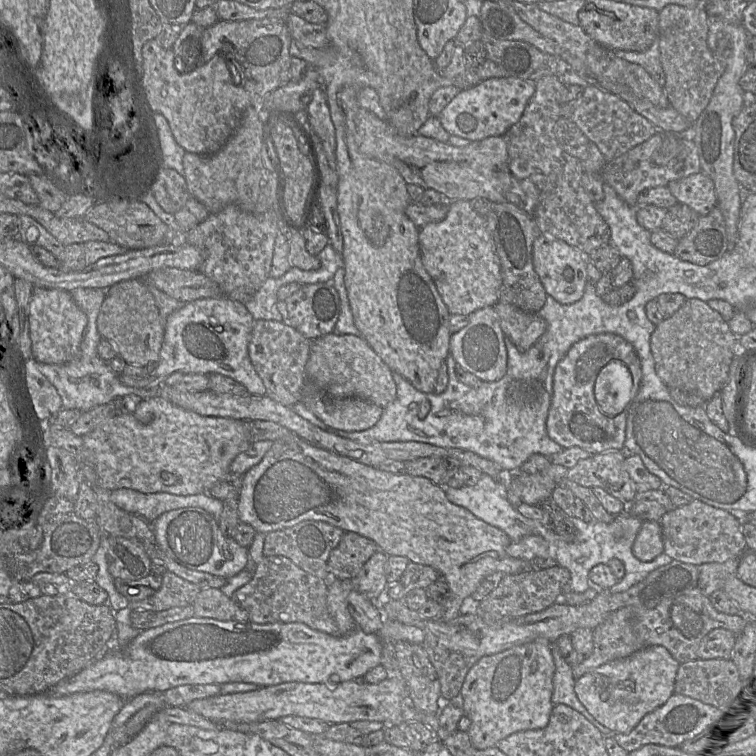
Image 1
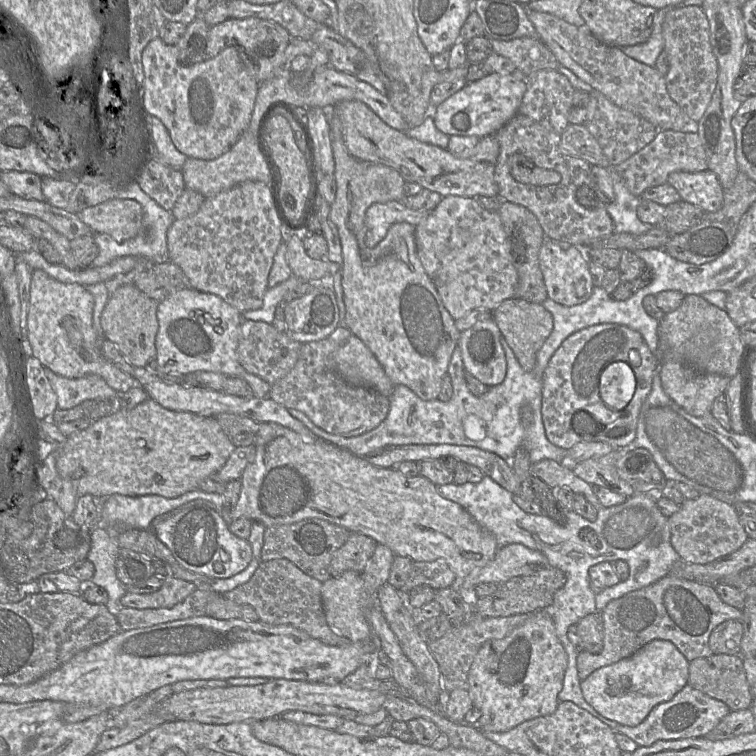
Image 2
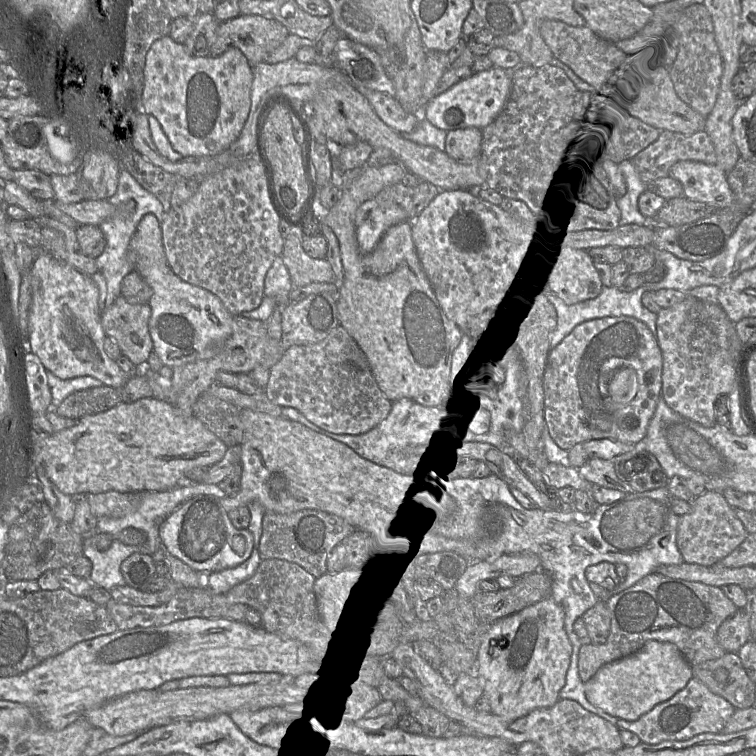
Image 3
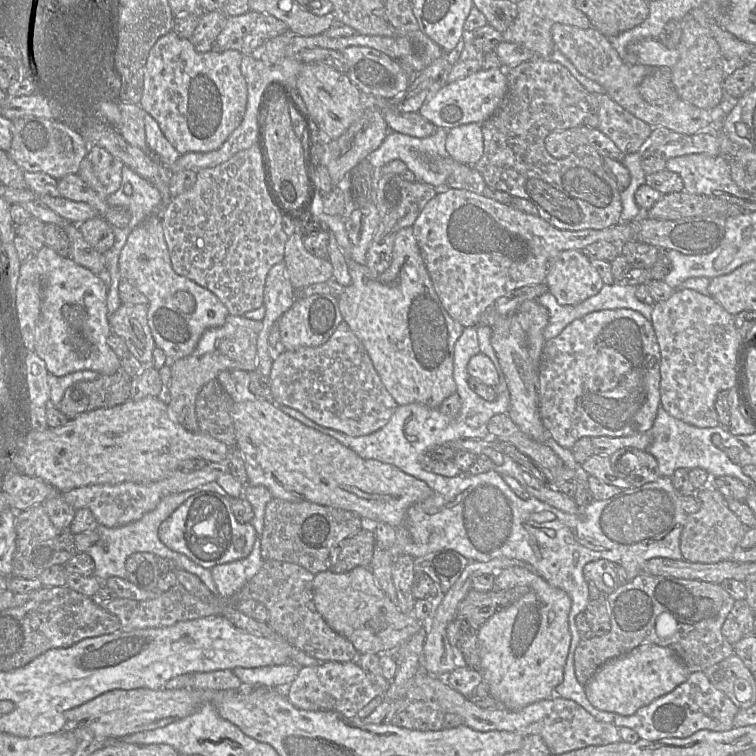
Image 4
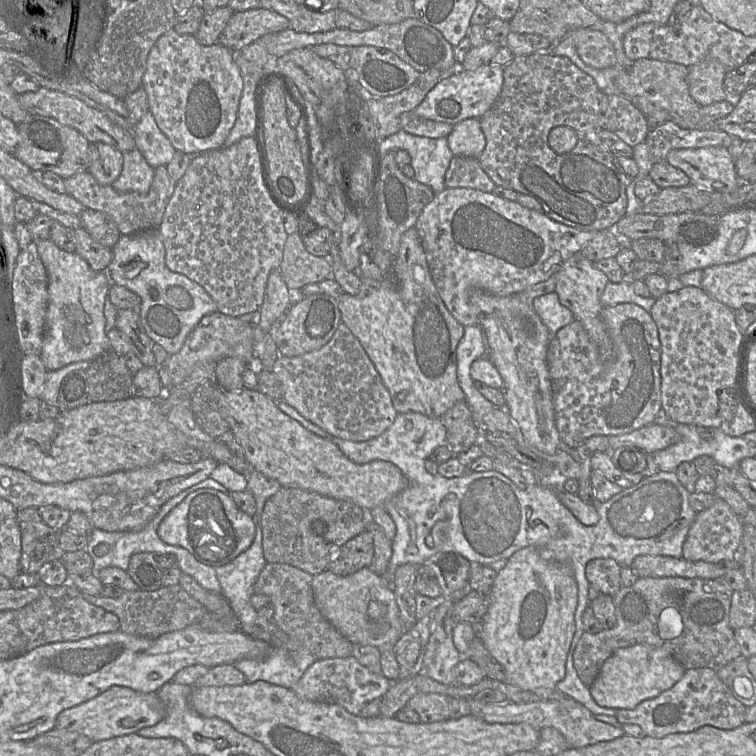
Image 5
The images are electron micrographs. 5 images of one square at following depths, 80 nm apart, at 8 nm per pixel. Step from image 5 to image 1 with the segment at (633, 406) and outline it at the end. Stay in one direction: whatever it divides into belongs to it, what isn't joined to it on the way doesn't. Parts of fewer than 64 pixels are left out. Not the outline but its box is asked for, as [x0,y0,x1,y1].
[546,333,642,454]

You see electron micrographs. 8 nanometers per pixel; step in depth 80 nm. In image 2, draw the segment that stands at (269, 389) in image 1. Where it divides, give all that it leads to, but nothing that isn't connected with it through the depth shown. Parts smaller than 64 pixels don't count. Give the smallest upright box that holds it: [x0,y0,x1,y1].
[237,318,301,386]

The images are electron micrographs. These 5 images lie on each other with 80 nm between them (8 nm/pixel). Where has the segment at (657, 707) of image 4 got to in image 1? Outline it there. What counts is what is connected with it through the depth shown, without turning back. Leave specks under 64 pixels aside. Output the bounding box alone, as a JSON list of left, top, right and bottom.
[616,693,730,752]

